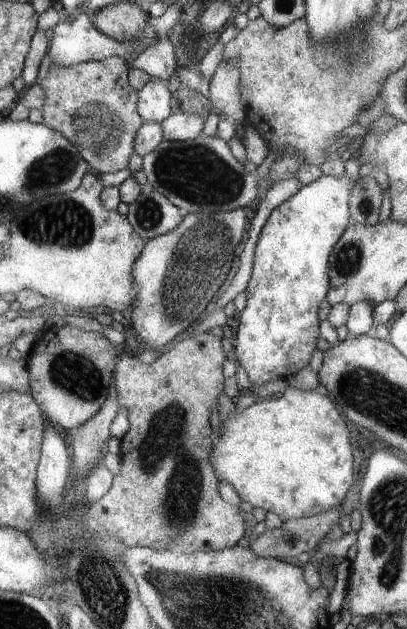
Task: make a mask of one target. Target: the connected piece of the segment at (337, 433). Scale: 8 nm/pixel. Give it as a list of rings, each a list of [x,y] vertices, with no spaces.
[[[289,384],[283,394],[269,397],[262,394],[249,407],[234,412],[224,427],[221,426],[221,432],[211,456],[220,480],[231,484],[240,500],[277,514],[281,522],[312,517],[337,507],[353,482],[349,430],[332,400],[317,394],[317,390],[304,391]]]

